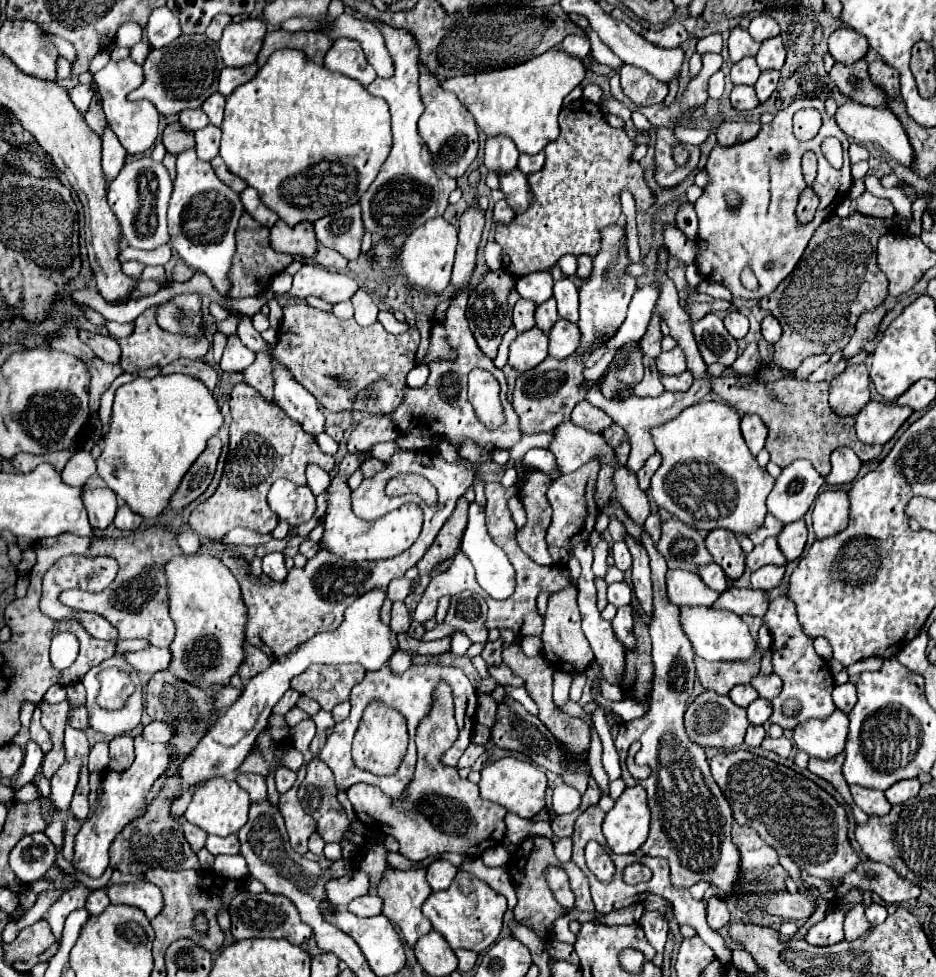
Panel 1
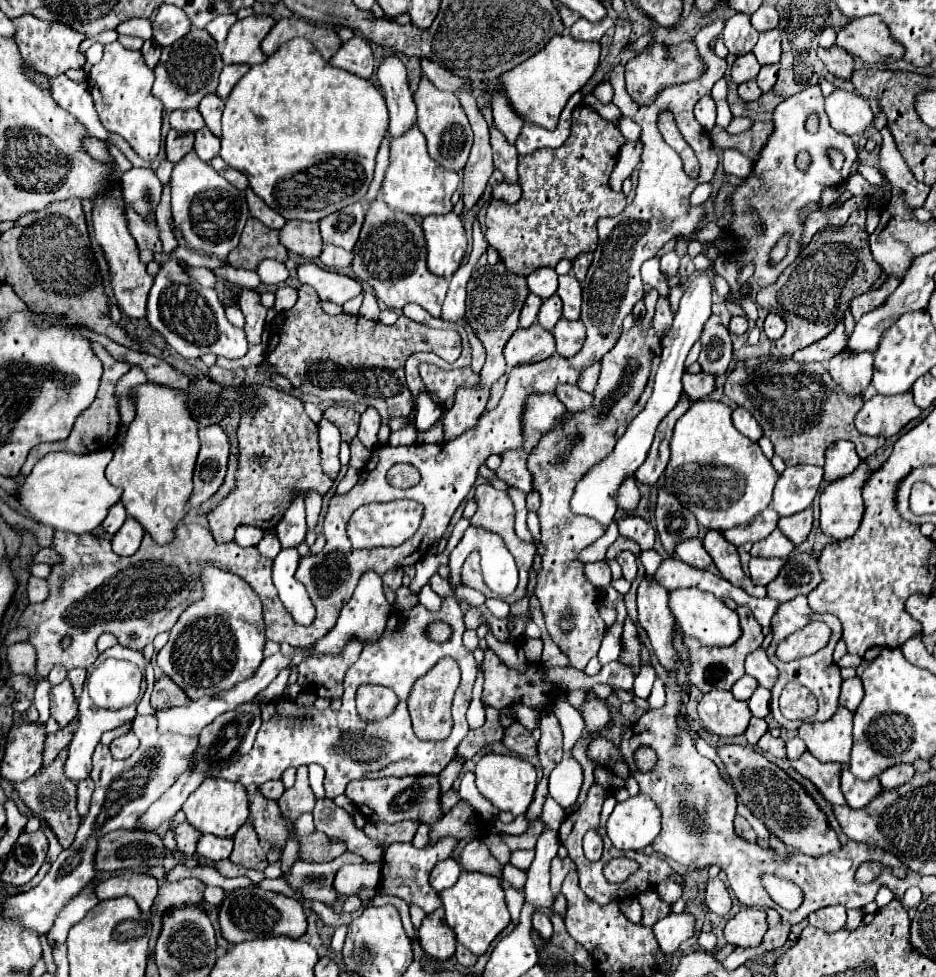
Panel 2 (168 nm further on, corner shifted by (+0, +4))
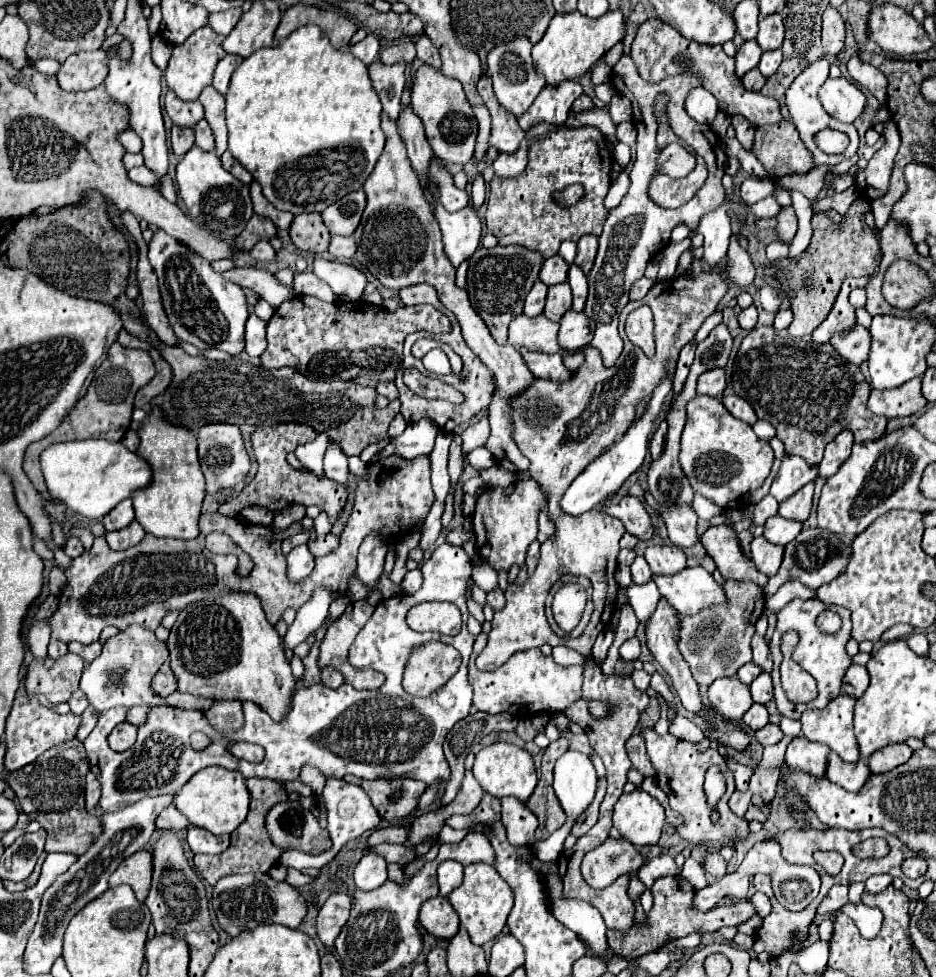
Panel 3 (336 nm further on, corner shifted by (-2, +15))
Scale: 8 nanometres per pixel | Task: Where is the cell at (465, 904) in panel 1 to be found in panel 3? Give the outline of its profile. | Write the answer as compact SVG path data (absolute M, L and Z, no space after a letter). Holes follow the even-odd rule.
M482 862L464 868L464 882L448 894L448 900L460 916L460 926L468 930L470 940L476 946L482 946L490 942L496 934L500 934L500 930L506 926L506 918L514 904L510 886L502 880L502 876L498 876L494 866Z

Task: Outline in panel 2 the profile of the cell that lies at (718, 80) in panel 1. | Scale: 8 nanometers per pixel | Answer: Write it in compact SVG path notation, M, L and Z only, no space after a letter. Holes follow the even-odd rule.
M706 95L704 99L700 99L696 103L694 117L706 131L712 131L712 127L716 125L716 103L714 103L714 99L710 95Z

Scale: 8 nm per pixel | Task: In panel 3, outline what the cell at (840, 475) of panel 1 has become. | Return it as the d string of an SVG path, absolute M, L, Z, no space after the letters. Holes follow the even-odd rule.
M850 430L840 432L832 442L828 442L828 444L826 444L826 450L824 450L824 458L822 458L822 462L818 464L820 476L830 478L832 474L836 474L838 468L850 458L850 454L852 454L852 444L854 444L854 436L852 436Z

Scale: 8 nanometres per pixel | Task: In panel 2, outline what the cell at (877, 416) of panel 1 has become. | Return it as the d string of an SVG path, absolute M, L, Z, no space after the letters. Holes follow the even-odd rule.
M912 393L896 397L874 395L864 401L864 407L856 415L856 429L864 435L886 435L892 437L902 431L912 419L920 417L920 409L912 401Z

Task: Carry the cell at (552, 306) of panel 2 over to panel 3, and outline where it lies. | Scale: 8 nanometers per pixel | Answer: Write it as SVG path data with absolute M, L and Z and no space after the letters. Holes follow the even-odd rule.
M566 282L548 288L548 298L546 298L546 308L544 308L544 316L548 320L558 322L562 314L570 310L570 306L572 306L572 292Z

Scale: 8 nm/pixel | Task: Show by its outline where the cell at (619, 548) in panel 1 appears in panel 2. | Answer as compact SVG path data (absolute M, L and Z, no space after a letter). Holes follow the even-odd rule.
M622 551L616 559L622 567L622 573L628 581L634 581L636 579L636 573L638 573L638 565L636 565L636 557L630 553L630 551Z

